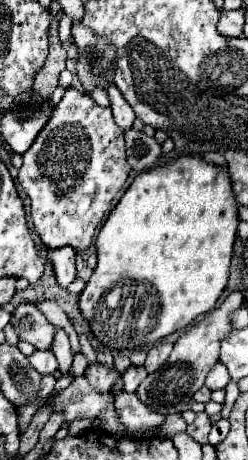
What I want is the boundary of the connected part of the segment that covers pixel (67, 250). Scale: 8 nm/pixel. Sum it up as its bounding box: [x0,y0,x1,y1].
[48,246,76,288]

